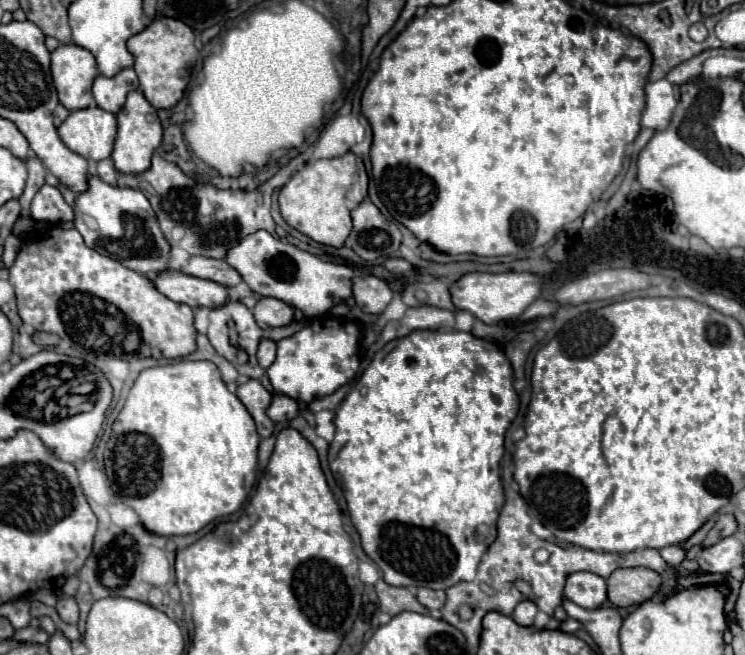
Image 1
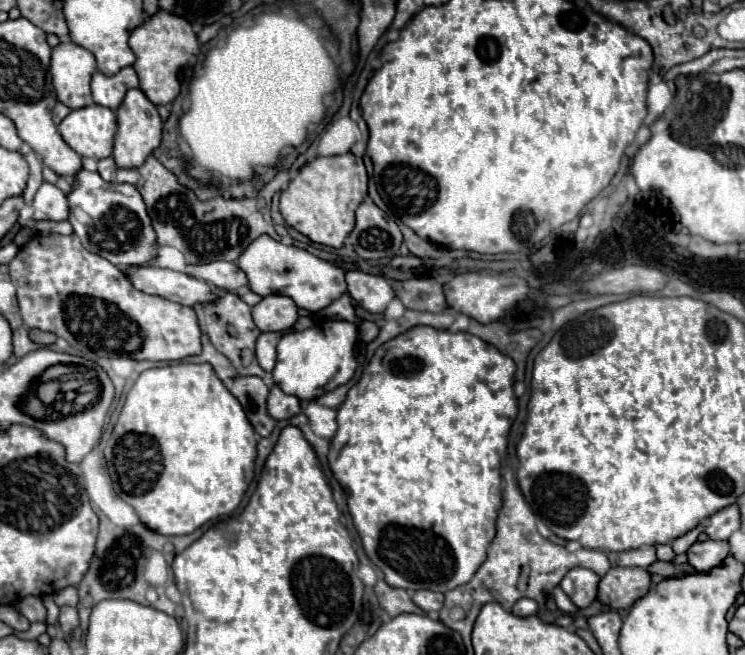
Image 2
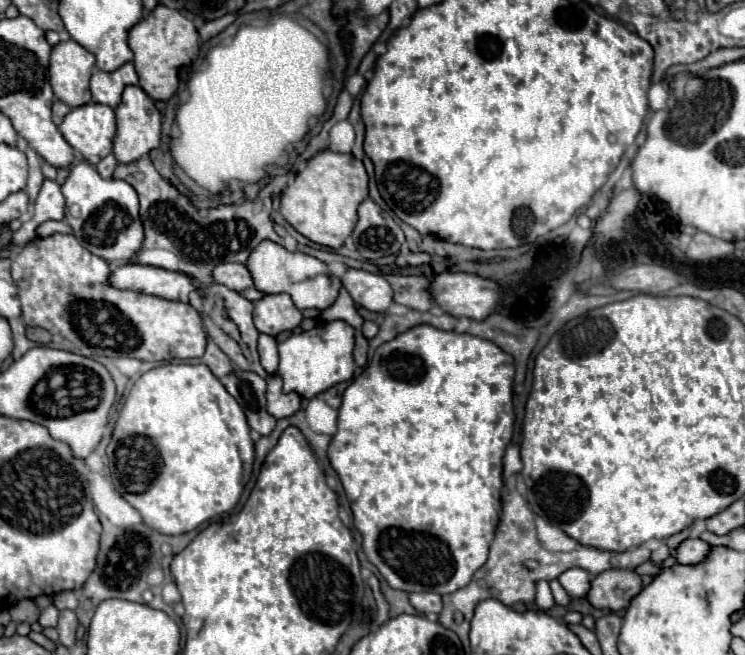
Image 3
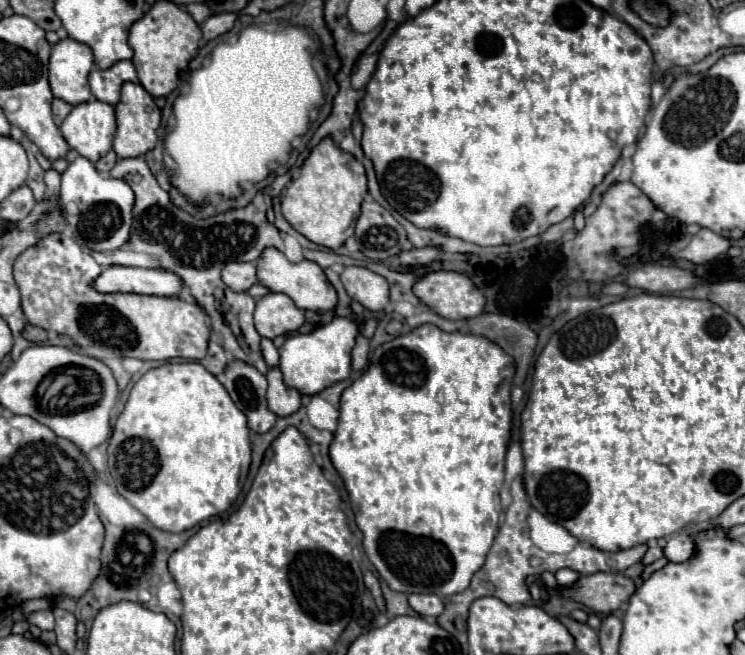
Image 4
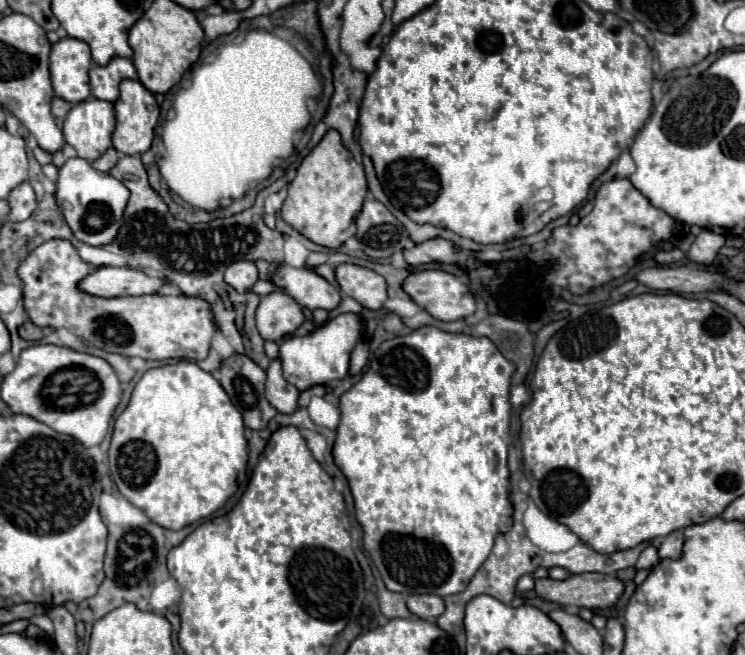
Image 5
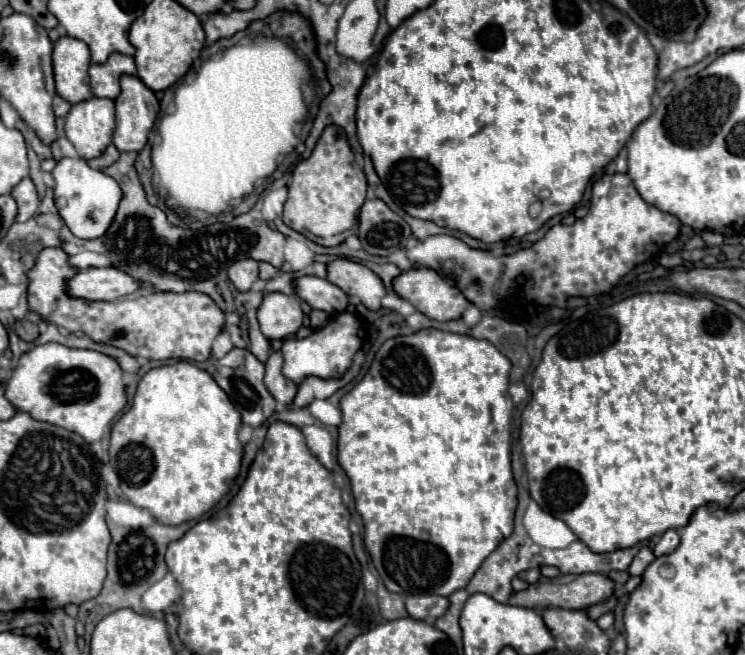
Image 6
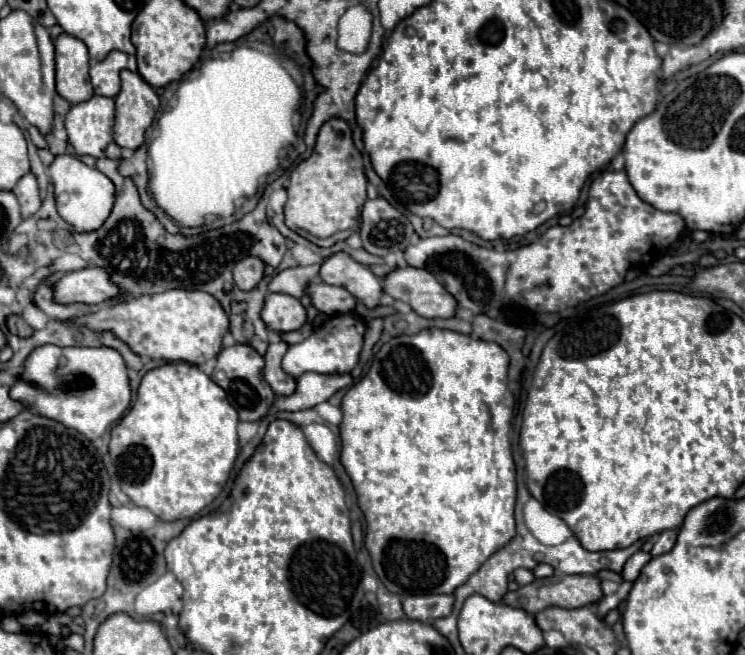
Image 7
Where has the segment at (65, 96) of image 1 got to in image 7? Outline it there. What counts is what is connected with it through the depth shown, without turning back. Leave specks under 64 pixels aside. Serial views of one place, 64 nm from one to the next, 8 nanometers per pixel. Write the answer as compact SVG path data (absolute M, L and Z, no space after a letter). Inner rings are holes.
M60 34L56 38L56 90L70 104L90 100L94 96L88 76L88 48L82 40Z

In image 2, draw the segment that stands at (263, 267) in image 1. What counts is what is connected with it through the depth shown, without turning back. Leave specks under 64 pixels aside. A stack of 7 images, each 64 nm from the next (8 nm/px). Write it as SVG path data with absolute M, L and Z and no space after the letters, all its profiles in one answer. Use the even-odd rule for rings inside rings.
M262 234L254 242L250 242L236 258L236 264L246 274L252 292L256 292L260 296L270 296L270 294L288 296L294 300L294 304L298 308L304 308L310 312L324 310L336 298L340 298L342 294L348 292L346 280L344 280L346 272L340 266L320 260L302 248L286 246L286 244L270 238L268 234Z

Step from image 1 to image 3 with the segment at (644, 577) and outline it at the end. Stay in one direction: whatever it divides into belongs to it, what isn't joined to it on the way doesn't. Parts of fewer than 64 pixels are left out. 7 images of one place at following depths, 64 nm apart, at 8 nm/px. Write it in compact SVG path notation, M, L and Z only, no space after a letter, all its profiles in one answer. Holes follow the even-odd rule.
M608 570L592 578L588 602L596 608L618 612L628 608L630 600L640 594L642 588L642 576L634 570Z

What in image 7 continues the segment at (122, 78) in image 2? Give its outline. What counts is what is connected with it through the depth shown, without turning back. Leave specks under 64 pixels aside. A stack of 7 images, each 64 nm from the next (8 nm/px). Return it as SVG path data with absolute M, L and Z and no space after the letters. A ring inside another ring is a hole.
M110 52L106 60L90 66L90 82L94 86L94 94L114 98L120 92L120 70L136 72L136 58L124 52Z

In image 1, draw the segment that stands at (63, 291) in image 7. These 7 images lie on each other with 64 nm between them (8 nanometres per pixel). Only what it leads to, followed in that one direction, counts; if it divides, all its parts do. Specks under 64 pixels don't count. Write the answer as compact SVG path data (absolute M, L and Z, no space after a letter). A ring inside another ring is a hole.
M168 270L164 276L154 278L156 288L174 302L188 304L190 308L220 308L230 300L230 288L212 280L184 276L178 270Z

